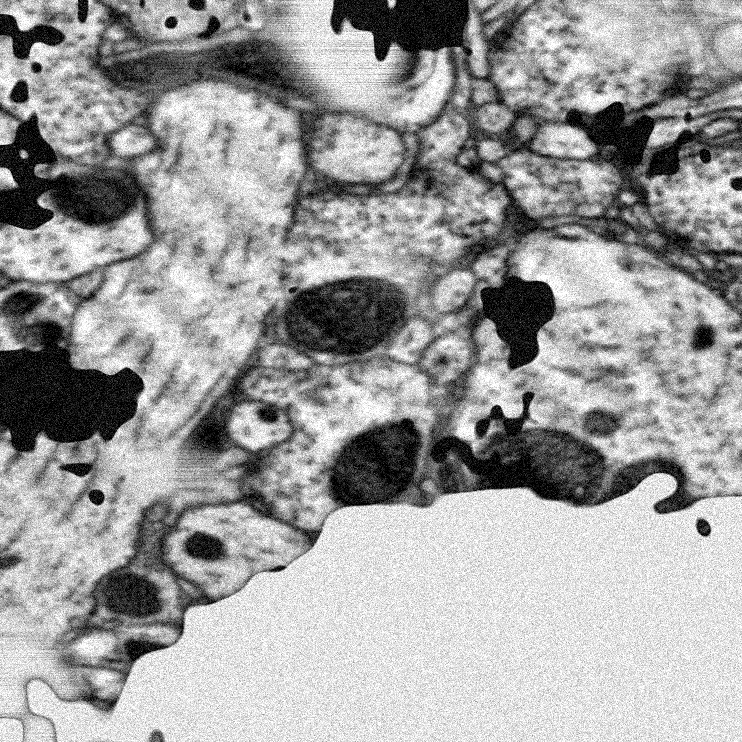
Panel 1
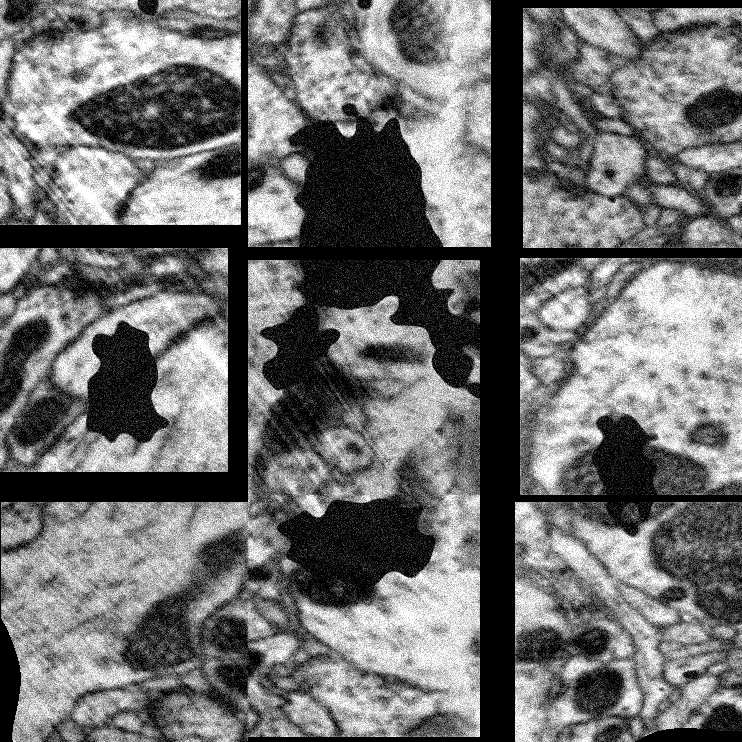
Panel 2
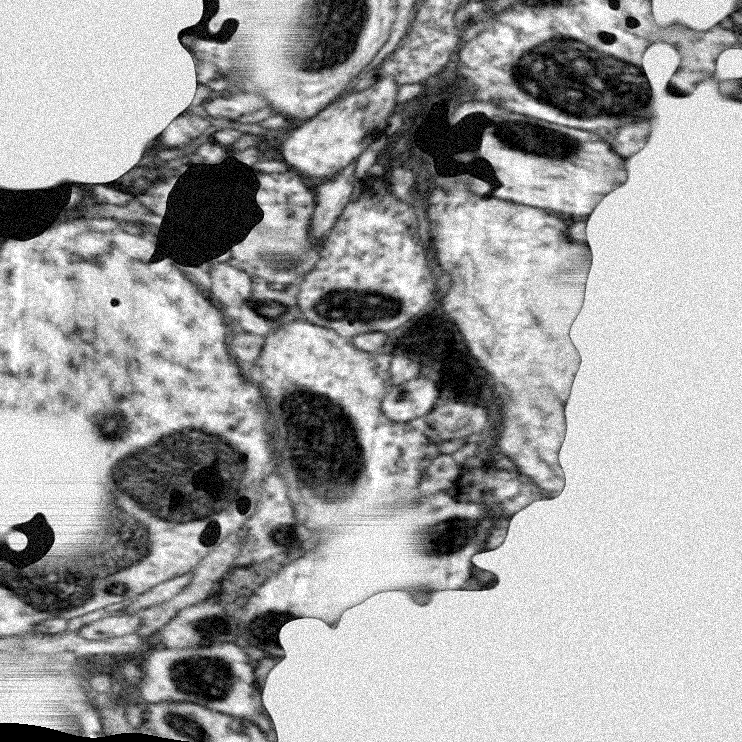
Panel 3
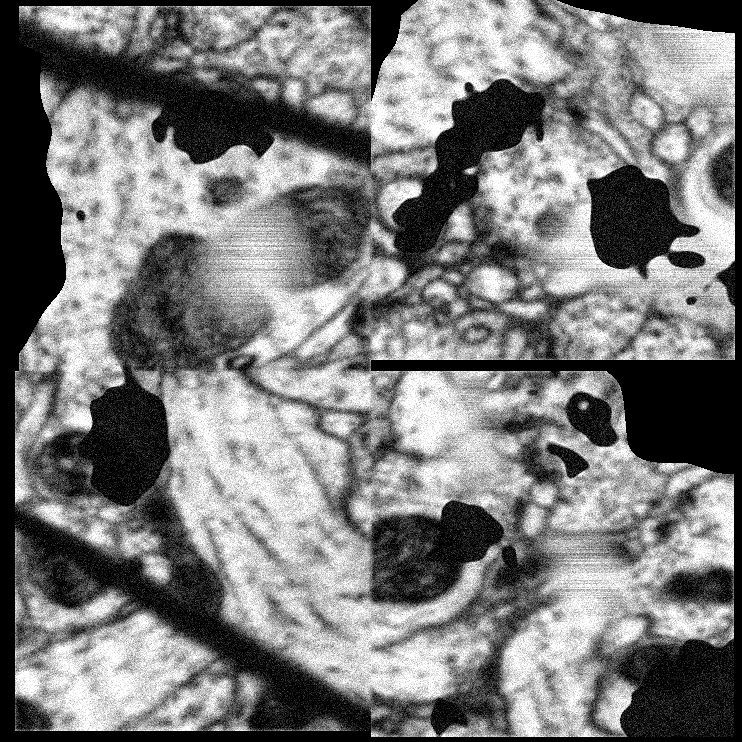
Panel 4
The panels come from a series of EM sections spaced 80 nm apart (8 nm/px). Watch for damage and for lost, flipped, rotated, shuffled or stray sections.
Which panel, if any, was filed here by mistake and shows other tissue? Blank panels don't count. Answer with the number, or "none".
none

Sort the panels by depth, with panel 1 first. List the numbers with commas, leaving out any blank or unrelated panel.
1, 4, 3, 2

